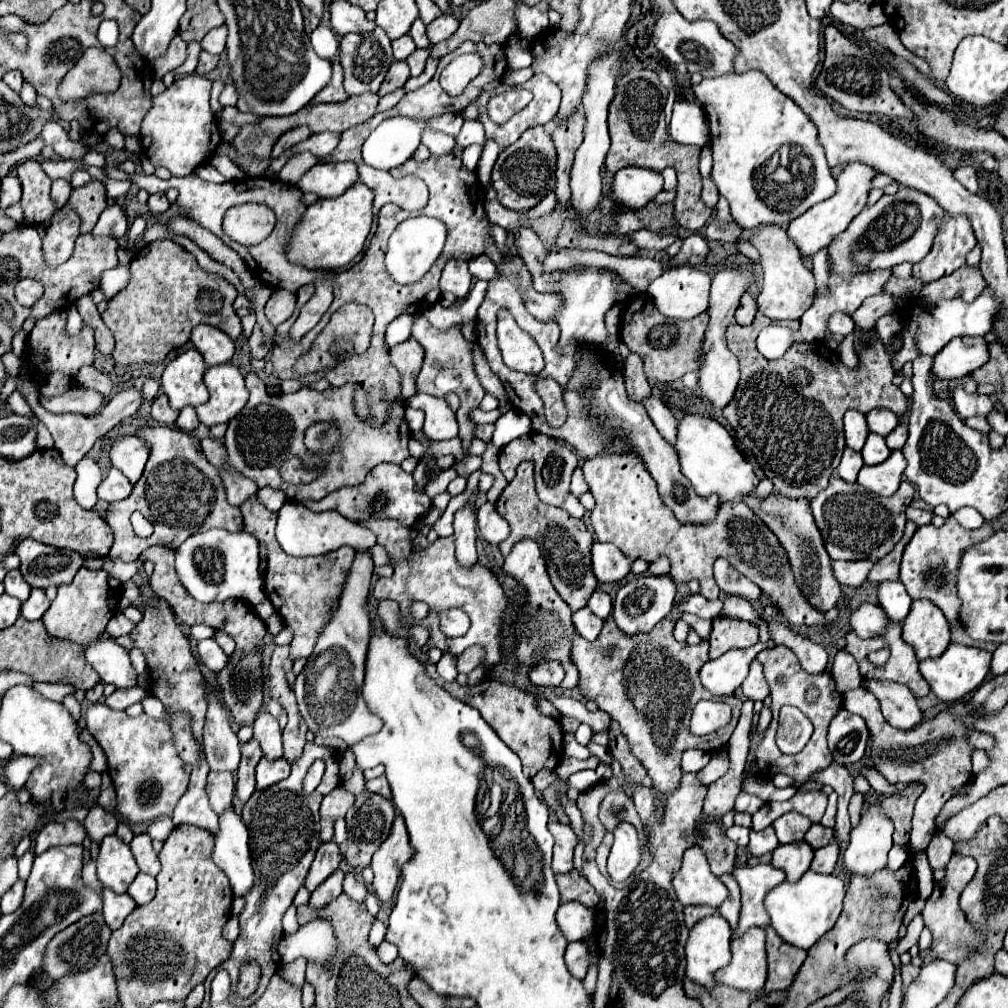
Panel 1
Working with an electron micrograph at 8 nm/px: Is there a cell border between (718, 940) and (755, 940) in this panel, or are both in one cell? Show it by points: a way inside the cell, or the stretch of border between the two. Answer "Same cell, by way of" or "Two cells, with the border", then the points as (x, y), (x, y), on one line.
Two cells, with the border (716, 984), (715, 972), (718, 972), (721, 968), (728, 966), (730, 964), (730, 961), (732, 960), (730, 943), (733, 938)

